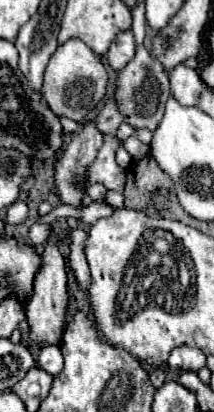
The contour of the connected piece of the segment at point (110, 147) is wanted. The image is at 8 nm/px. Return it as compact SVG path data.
M110 133L104 135L104 145L98 151L94 165L86 173L86 179L90 183L102 183L106 189L112 189L112 191L118 191L118 193L124 191L126 173L114 161L114 153L120 145L122 145L122 141L116 139L114 135L110 135Z

